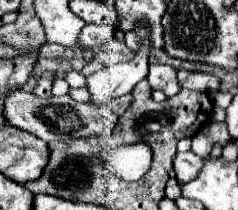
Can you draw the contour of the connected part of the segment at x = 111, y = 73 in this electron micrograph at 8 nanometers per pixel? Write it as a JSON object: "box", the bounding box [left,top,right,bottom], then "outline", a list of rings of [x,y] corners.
{"box":[87,21,151,105],"outline":[[[137,21],[133,33],[141,39],[135,57],[127,63],[117,63],[103,67],[101,71],[87,77],[87,89],[91,93],[91,103],[105,105],[111,99],[127,95],[133,87],[147,77],[149,53],[151,53],[151,31],[145,21]]]}

